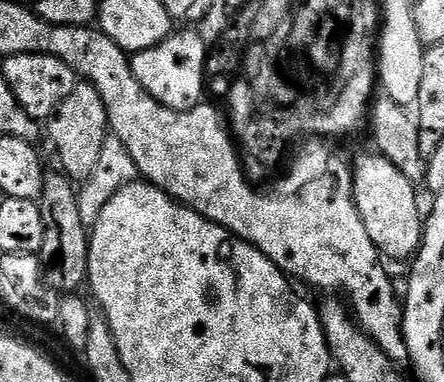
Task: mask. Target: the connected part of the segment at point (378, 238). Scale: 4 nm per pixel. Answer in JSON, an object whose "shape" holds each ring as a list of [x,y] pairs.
{"shape":[[[373,155],[353,161],[354,201],[362,215],[364,230],[368,230],[368,238],[372,238],[383,257],[409,261],[421,248],[424,231],[424,216],[418,213],[418,200],[414,197],[415,185],[404,178],[388,158]]]}

